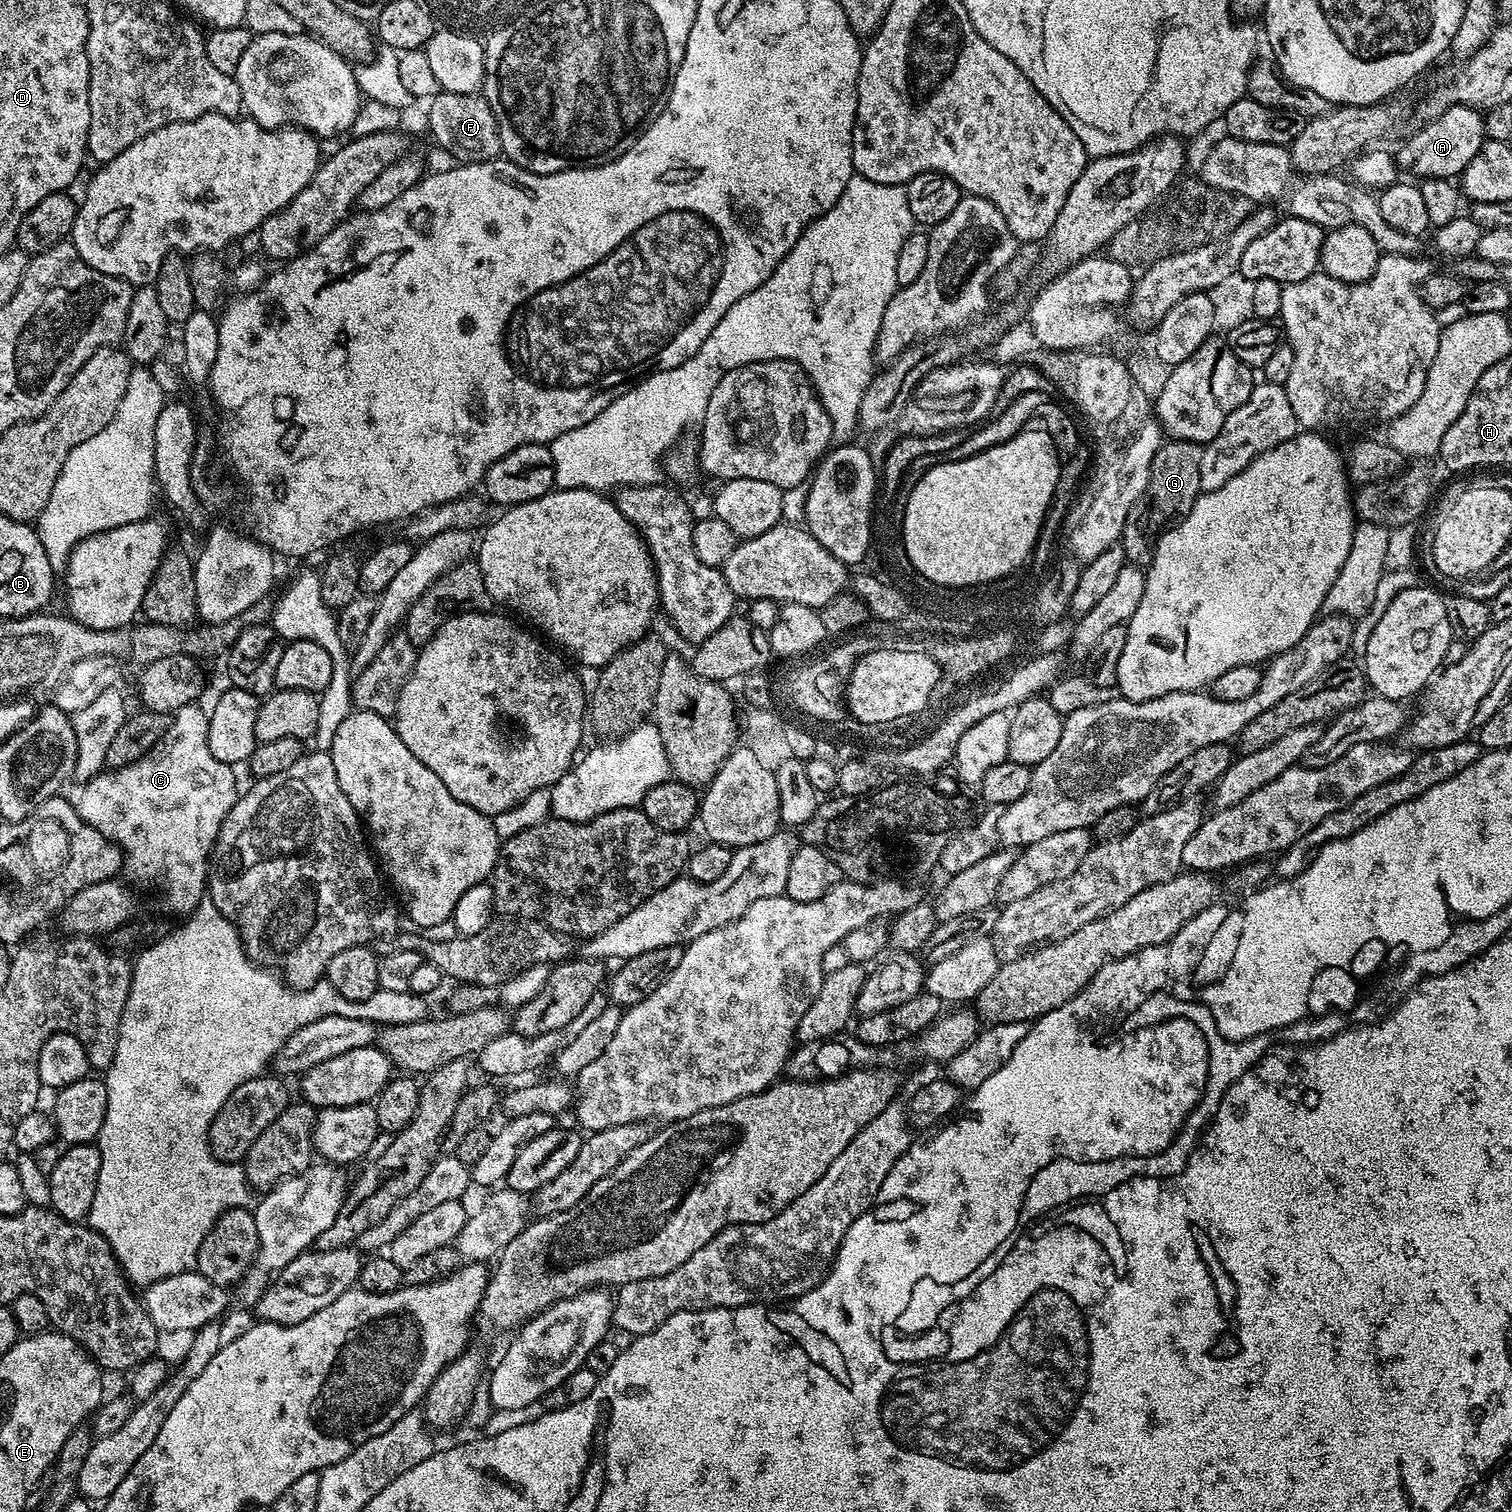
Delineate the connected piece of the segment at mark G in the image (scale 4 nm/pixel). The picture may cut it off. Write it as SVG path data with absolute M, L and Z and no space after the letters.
M1165 439L1164 444L1154 454L1150 470L1150 482L1146 490L1132 504L1130 514L1126 514L1126 526L1120 535L1120 545L1124 548L1125 561L1137 566L1147 566L1156 553L1156 543L1165 531L1186 518L1196 499L1202 495L1200 490L1200 467L1204 445L1189 440Z

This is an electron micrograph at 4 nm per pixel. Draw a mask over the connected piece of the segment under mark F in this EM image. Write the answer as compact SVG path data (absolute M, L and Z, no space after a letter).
M441 90L427 104L428 132L436 139L438 147L445 148L453 156L453 161L477 164L501 155L502 138L498 134L498 122L483 95Z

